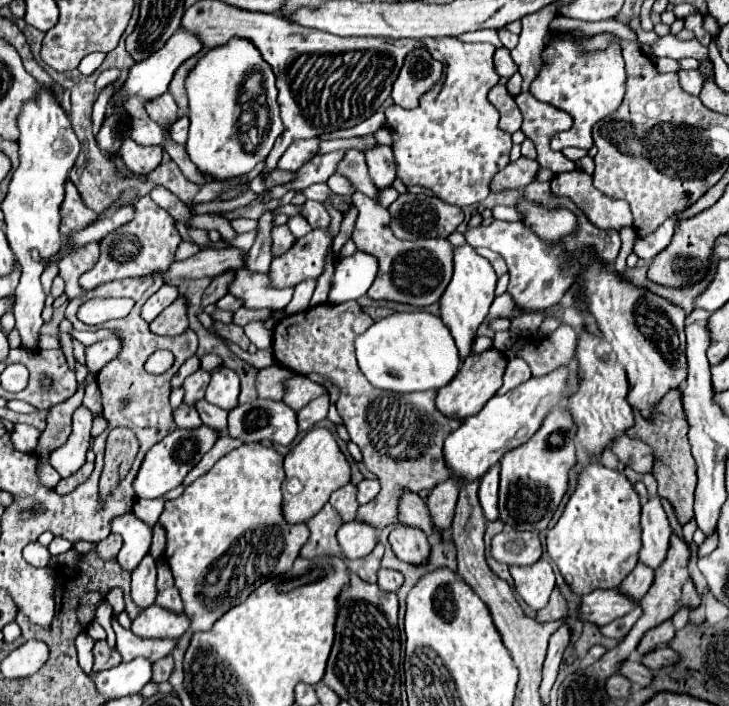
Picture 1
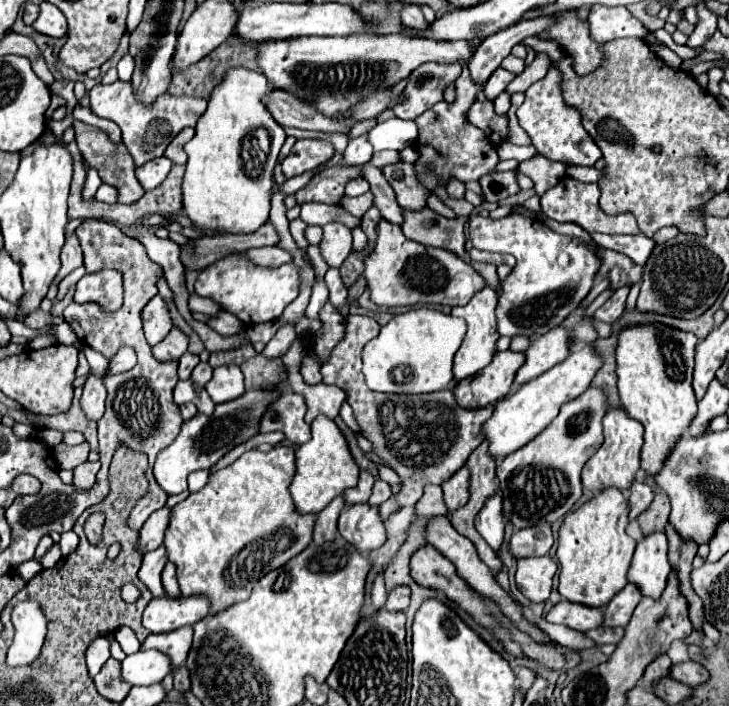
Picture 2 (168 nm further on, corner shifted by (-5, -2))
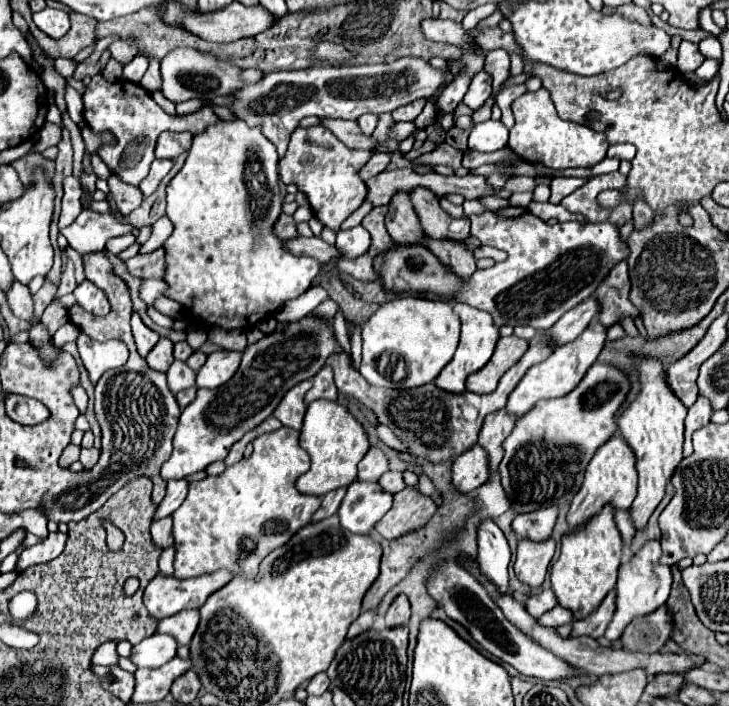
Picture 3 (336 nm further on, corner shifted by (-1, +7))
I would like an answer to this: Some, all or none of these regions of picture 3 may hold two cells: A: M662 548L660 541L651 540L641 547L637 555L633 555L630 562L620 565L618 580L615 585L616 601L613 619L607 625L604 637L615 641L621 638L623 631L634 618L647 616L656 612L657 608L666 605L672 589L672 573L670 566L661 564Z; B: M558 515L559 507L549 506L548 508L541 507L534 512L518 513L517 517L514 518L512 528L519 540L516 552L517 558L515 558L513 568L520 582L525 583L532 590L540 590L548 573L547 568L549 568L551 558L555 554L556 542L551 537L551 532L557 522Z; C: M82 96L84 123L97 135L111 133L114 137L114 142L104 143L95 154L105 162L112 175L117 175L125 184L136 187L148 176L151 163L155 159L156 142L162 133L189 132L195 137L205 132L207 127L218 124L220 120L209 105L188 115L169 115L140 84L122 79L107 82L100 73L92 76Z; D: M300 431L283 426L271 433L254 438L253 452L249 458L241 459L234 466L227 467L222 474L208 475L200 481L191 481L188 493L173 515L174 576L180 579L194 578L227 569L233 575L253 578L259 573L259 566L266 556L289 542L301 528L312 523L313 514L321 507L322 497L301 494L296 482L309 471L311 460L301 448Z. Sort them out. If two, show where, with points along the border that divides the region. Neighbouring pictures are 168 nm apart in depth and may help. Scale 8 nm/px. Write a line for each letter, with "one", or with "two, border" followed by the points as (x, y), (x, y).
A: one
B: two, border (550, 537), (540, 541), (525, 537), (519, 539)
C: one
D: one

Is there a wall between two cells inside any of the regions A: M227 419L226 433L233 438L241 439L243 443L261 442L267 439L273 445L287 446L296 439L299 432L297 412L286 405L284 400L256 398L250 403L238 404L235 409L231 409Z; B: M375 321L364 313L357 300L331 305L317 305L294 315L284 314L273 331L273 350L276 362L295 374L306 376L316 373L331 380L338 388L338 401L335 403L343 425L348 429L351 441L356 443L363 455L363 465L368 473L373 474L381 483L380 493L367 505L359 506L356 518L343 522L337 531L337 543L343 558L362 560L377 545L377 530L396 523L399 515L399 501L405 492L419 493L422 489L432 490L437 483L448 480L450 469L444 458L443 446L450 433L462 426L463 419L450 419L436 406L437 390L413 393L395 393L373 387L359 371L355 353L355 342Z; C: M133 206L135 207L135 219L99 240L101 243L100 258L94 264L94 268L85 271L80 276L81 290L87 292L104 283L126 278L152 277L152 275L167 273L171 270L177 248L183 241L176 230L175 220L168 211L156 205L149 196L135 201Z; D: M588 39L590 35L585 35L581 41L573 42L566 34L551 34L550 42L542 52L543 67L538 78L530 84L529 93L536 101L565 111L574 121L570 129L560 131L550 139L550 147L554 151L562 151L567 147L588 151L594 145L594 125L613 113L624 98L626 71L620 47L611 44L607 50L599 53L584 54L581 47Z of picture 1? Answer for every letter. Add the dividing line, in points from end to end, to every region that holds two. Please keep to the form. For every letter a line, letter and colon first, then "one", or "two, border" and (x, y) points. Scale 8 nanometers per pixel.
A: one
B: two, border (354, 518), (371, 524), (376, 530)
C: one
D: one

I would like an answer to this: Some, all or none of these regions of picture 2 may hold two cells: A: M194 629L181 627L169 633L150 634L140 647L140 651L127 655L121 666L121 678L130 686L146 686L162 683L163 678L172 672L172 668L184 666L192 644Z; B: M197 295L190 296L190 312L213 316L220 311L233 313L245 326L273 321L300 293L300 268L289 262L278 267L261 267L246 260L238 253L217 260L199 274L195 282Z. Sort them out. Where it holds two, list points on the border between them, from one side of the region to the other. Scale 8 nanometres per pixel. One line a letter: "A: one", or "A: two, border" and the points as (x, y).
A: two, border (140, 650), (153, 648), (162, 652), (169, 659), (172, 667)
B: two, border (197, 295), (212, 298), (224, 309)

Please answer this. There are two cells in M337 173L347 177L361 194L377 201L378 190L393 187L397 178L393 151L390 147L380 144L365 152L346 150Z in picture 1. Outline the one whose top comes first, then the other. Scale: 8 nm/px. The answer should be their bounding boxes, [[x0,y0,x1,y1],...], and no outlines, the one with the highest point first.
[[365,144,397,190],[337,149,379,200]]

